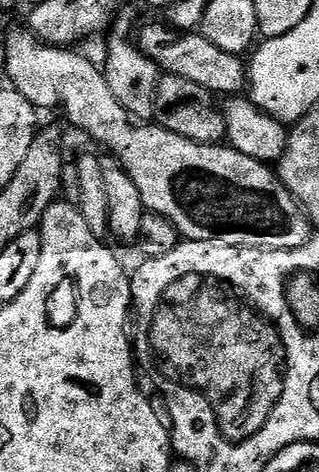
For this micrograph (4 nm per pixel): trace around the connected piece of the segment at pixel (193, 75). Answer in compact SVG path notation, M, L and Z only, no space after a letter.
M164 26L142 27L138 45L165 75L173 74L182 80L190 80L209 90L213 96L236 96L243 91L240 89L248 86L248 66L241 55L218 48L218 44L206 40L199 32L180 32L175 35L177 38L172 38L173 31Z

